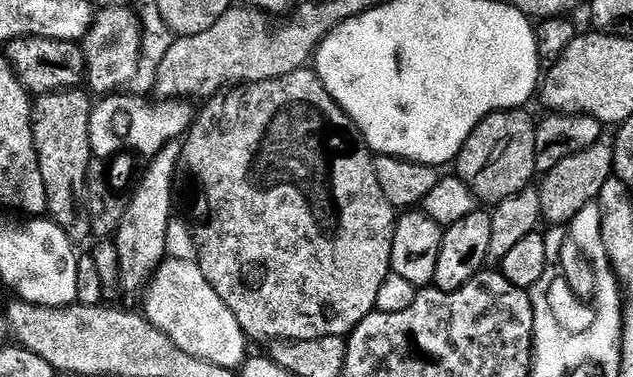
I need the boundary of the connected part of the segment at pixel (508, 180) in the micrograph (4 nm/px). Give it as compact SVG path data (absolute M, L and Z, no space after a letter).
M522 108L498 110L490 114L468 136L456 159L457 177L472 188L479 203L497 204L508 200L508 196L516 196L531 185L536 178L536 132L535 119L526 115Z

